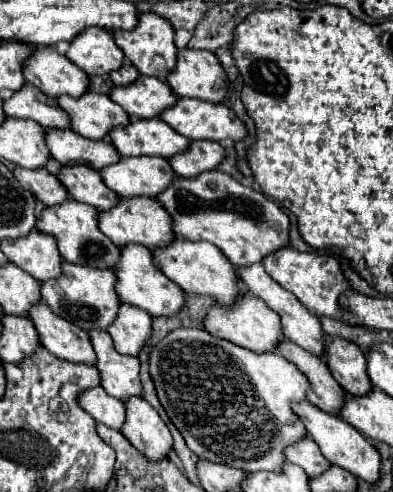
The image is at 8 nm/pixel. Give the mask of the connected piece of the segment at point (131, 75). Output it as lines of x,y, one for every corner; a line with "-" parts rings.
126,59
126,65
122,65
122,69
110,73
110,79
114,81
116,87
126,87
132,85
136,79
140,77
140,73
134,69
134,65
130,65
130,61

